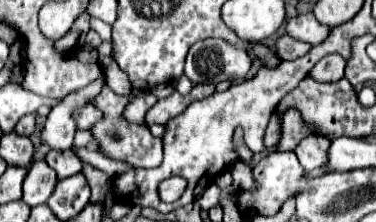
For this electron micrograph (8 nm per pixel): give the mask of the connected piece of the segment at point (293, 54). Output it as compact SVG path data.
M282 36L278 38L276 42L276 54L282 58L282 60L296 60L298 56L304 56L312 46L308 46L306 42L300 42L300 40L294 40L290 36Z

